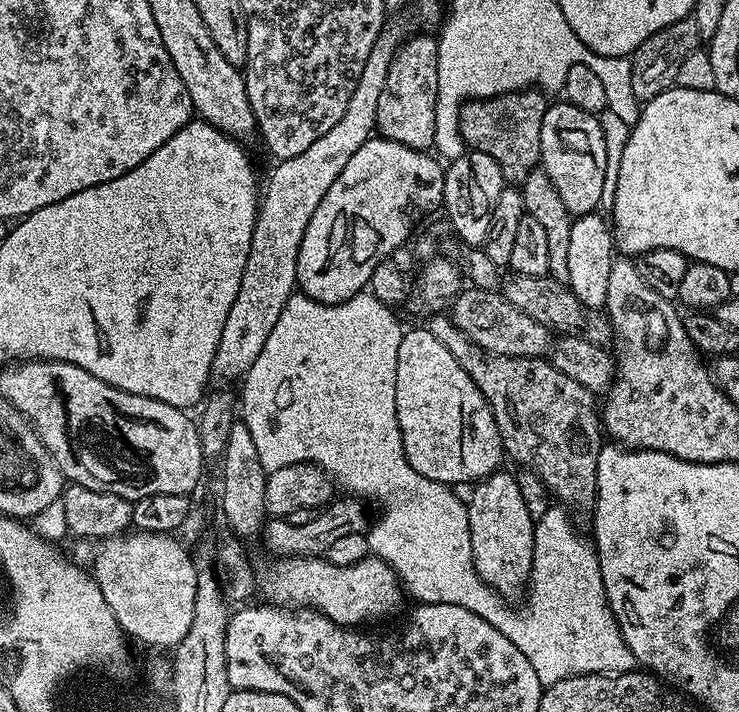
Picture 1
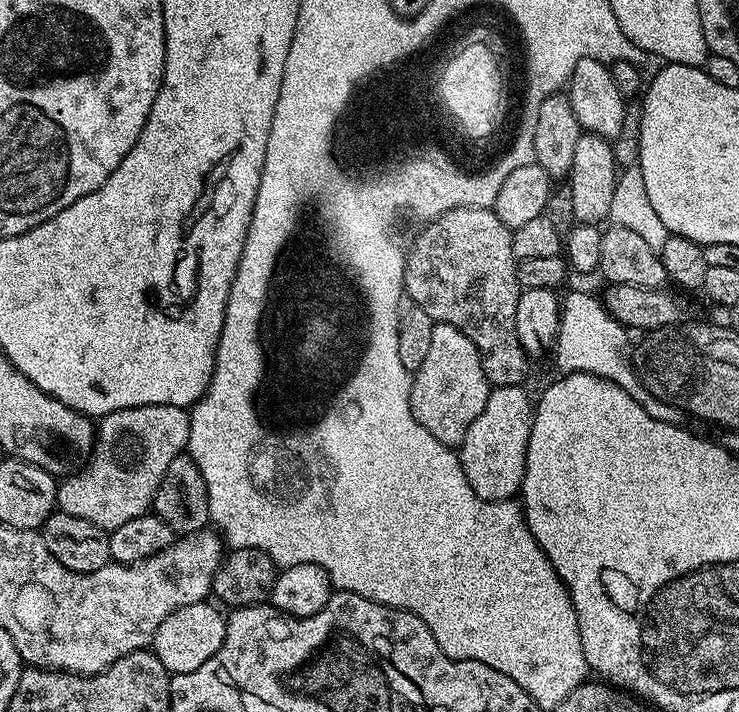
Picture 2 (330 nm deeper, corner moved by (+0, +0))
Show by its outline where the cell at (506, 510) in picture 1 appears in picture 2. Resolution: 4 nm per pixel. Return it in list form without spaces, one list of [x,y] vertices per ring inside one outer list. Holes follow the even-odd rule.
[[[518,384],[493,387],[482,414],[470,422],[470,430],[466,430],[466,438],[458,446],[466,482],[470,482],[474,494],[483,500],[511,500],[522,486],[534,411],[533,397],[528,397],[524,390]]]

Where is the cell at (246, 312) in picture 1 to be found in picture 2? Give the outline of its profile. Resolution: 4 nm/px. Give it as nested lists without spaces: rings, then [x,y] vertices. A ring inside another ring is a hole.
[[[169,404],[123,408],[99,417],[92,454],[79,471],[59,481],[55,507],[105,530],[145,515],[153,507],[167,466],[187,449],[190,429],[189,413]]]

